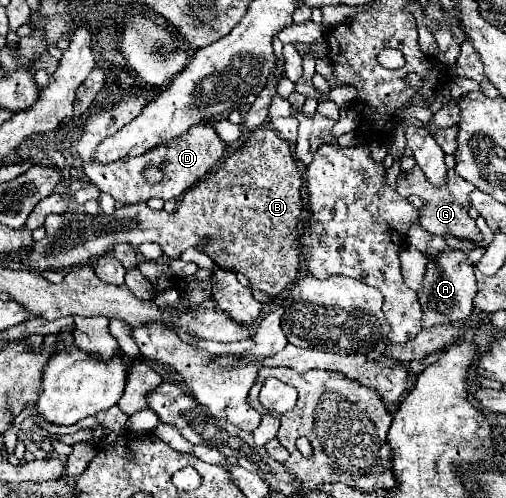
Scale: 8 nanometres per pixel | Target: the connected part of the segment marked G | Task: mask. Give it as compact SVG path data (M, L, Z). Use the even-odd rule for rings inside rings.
M413 167L411 171L403 171L397 179L397 191L403 195L403 197L409 197L409 195L417 195L423 199L423 207L419 209L421 213L421 225L433 233L433 235L455 235L459 239L469 239L477 245L481 245L481 233L479 229L475 227L475 219L469 215L469 209L471 209L471 203L469 203L469 193L473 191L473 183L461 179L453 169L447 171L447 183L445 187L435 187L433 183L425 181L425 175L421 171L421 167Z

